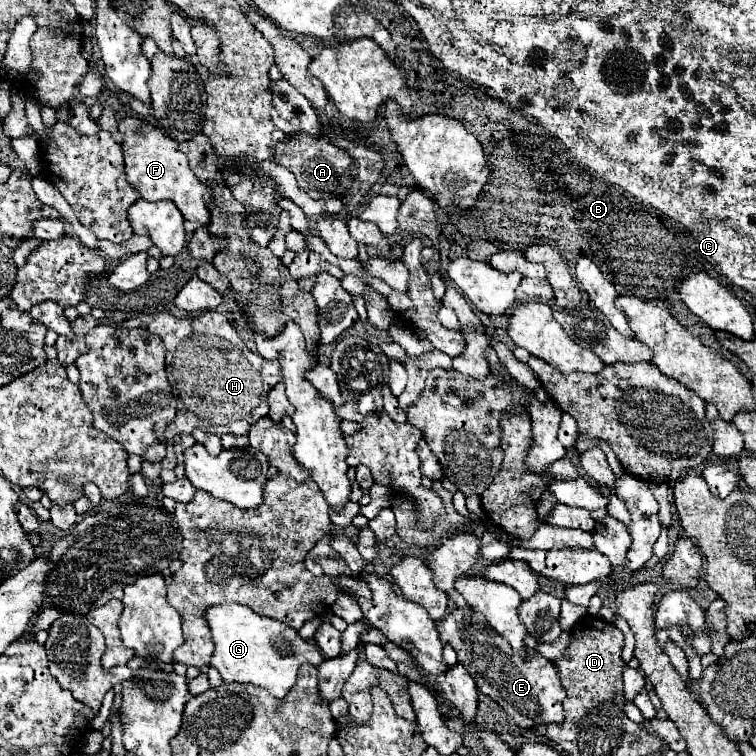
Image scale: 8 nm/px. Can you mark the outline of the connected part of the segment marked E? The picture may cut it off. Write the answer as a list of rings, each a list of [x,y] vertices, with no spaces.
[[[452,610],[438,624],[442,642],[448,642],[458,652],[458,660],[476,680],[478,688],[498,702],[520,728],[536,728],[542,724],[562,724],[564,708],[562,700],[566,698],[566,688],[562,686],[558,672],[552,662],[542,658],[538,652],[528,654],[526,658],[512,652],[508,642],[498,636],[492,626],[482,618],[482,614],[468,610]]]

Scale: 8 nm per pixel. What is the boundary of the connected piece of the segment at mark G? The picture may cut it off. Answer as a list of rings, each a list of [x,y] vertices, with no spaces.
[[[220,604],[208,606],[204,618],[210,626],[214,640],[212,666],[220,672],[224,682],[248,682],[266,688],[272,696],[282,698],[294,684],[300,664],[322,664],[322,654],[316,644],[302,640],[294,628],[280,624],[278,620],[260,616],[244,604]]]

